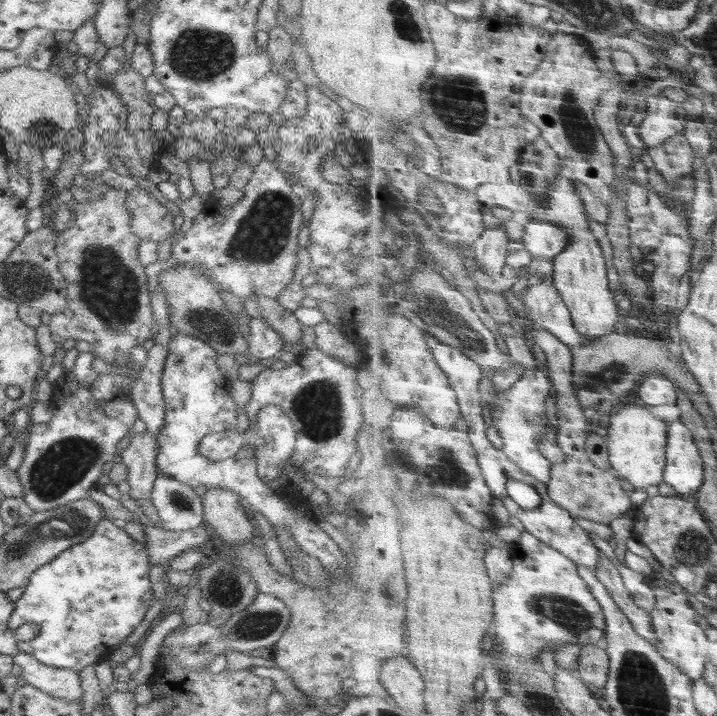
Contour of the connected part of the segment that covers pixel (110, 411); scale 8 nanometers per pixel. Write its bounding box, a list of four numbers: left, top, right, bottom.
[17,352,140,512]

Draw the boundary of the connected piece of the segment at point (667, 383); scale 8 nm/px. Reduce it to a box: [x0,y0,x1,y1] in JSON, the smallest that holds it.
[636,374,679,406]

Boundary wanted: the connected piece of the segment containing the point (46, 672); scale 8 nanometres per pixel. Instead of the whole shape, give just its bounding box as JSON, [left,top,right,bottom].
[13,652,82,700]

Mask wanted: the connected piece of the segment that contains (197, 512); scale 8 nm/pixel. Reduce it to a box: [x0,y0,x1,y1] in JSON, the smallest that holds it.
[151,470,203,531]

